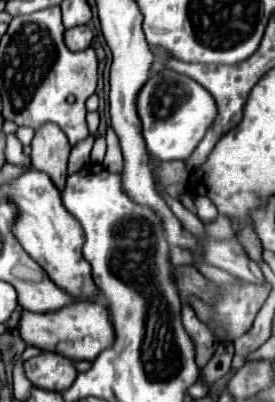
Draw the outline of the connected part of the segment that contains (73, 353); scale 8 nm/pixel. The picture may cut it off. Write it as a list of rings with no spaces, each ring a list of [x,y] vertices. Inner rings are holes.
[[[99,300],[75,302],[71,306],[61,308],[59,312],[47,312],[47,314],[35,314],[35,312],[23,310],[19,330],[27,344],[37,346],[41,350],[49,350],[49,352],[59,352],[73,360],[93,362],[103,350],[107,350],[115,342],[115,328],[113,328],[111,312]]]

